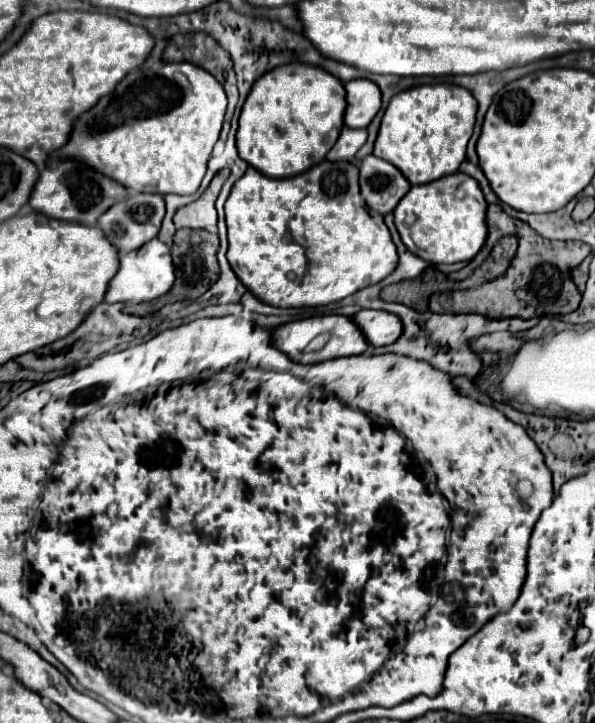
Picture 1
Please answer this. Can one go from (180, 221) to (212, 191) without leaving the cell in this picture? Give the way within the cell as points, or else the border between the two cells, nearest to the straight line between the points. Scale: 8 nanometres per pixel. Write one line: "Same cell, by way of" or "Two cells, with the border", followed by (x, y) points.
Same cell, by way of (197, 206)

